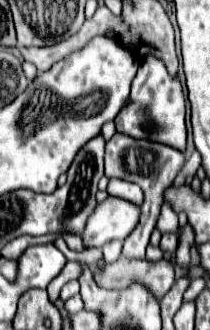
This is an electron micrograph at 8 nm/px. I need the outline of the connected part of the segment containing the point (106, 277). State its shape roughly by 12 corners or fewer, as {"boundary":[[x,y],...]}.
{"boundary":[[125,260],[95,268],[99,288],[145,282],[161,298],[175,282],[171,260]]}

